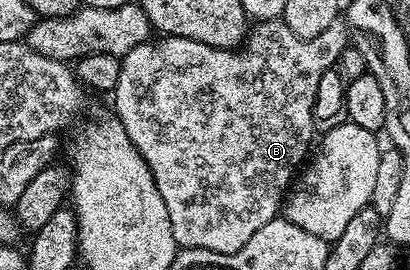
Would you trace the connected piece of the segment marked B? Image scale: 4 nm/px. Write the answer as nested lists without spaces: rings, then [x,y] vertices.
[[[279,18],[255,23],[246,33],[244,46],[237,50],[208,46],[199,40],[189,40],[179,36],[163,35],[158,38],[158,41],[156,40],[136,46],[132,50],[128,50],[126,56],[121,57],[120,82],[116,82],[112,93],[113,115],[117,116],[118,121],[124,126],[128,138],[132,138],[132,146],[136,146],[136,150],[144,158],[148,170],[152,172],[156,190],[160,190],[160,198],[164,198],[164,206],[168,206],[172,234],[176,238],[179,249],[199,248],[200,250],[212,250],[216,254],[232,254],[236,250],[240,250],[240,246],[244,246],[244,242],[248,242],[248,238],[252,238],[252,234],[256,234],[256,230],[260,230],[279,215],[284,204],[284,197],[291,187],[296,173],[303,167],[316,140],[314,99],[316,90],[320,86],[320,78],[324,78],[324,74],[337,65],[342,51],[348,46],[348,29],[345,23],[335,22],[332,26],[328,26],[328,30],[324,30],[324,34],[302,40],[298,35],[293,34],[292,30]]]

